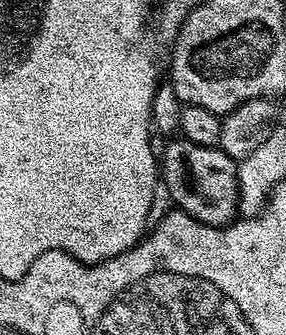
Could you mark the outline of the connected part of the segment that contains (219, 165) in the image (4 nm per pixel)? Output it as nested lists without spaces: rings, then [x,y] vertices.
[[[181,137],[171,138],[167,143],[170,144],[166,156],[160,159],[160,179],[174,202],[171,204],[209,227],[225,227],[235,222],[239,214],[238,163],[229,159],[219,146],[192,145],[192,141]]]

